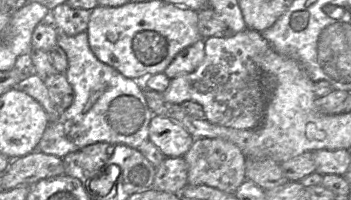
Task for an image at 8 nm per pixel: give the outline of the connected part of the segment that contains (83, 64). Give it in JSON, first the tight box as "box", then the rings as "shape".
{"box":[35,31,154,158],"shape":[[[86,31],[74,36],[59,33],[57,45],[68,59],[64,74],[73,88],[74,100],[56,121],[49,123],[35,151],[63,158],[98,142],[124,144],[137,149],[148,140],[149,124],[154,114],[147,105],[143,83],[127,78],[101,62],[89,47]]]}

